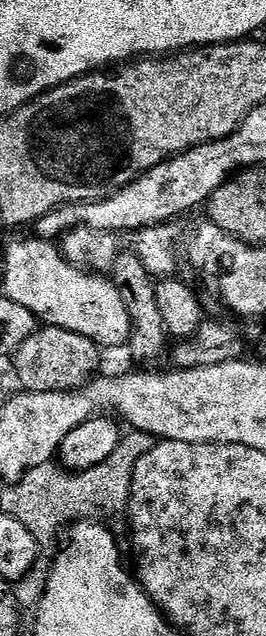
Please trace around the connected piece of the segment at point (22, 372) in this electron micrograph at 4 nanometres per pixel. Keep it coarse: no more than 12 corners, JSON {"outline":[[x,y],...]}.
{"outline":[[57,326],[16,349],[16,378],[34,394],[97,377],[101,347]]}

